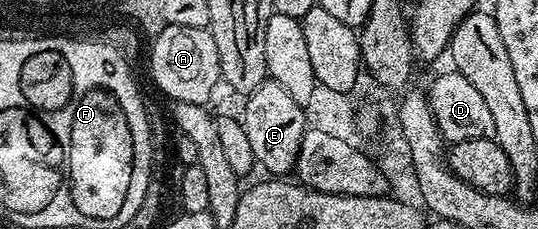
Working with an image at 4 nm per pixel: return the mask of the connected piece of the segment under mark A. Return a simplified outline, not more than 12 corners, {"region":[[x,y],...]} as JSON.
{"region":[[166,24],[151,79],[175,103],[210,104],[221,57],[210,29]]}

